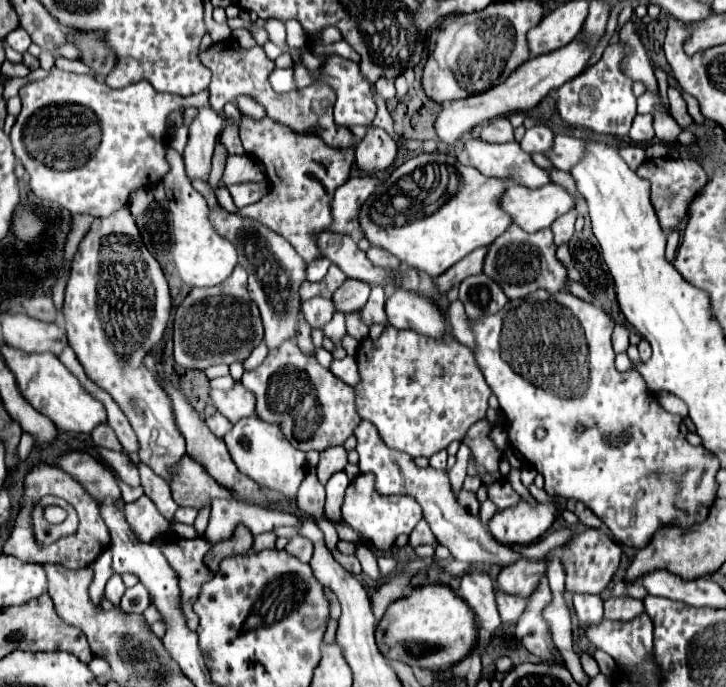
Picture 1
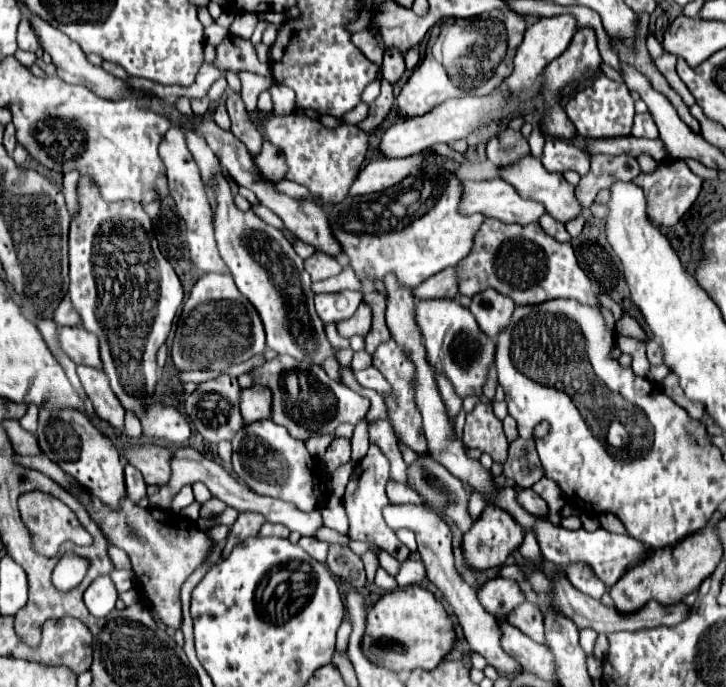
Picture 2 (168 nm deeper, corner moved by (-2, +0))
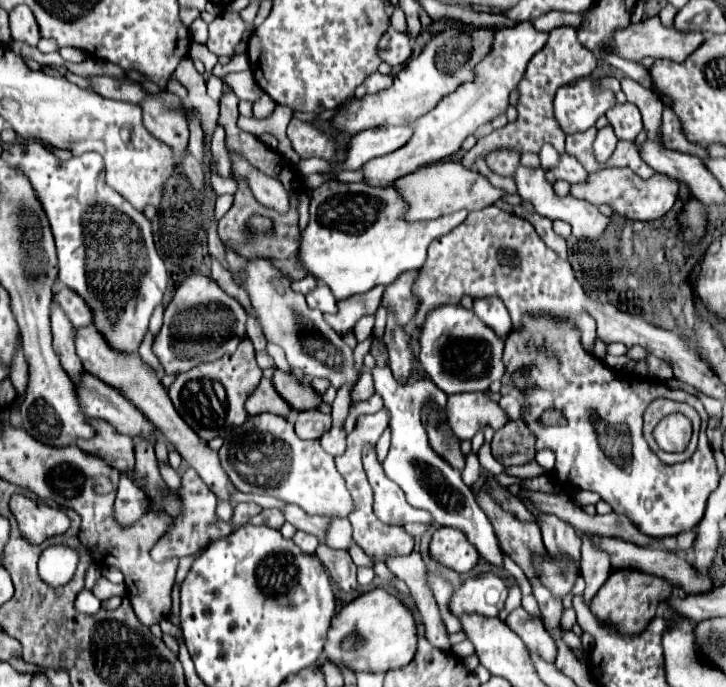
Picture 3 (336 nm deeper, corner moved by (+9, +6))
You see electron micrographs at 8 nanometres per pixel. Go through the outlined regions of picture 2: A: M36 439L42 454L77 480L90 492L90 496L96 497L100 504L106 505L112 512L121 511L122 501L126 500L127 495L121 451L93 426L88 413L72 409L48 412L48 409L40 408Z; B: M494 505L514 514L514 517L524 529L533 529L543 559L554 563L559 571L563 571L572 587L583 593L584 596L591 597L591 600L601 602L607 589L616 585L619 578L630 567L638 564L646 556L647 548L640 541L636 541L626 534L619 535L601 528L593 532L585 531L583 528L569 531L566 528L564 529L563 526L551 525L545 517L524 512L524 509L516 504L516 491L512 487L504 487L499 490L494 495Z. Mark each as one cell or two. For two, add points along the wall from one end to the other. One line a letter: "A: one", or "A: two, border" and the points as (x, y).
A: one
B: two, border (562, 570), (574, 563), (586, 566), (604, 584), (606, 589)

